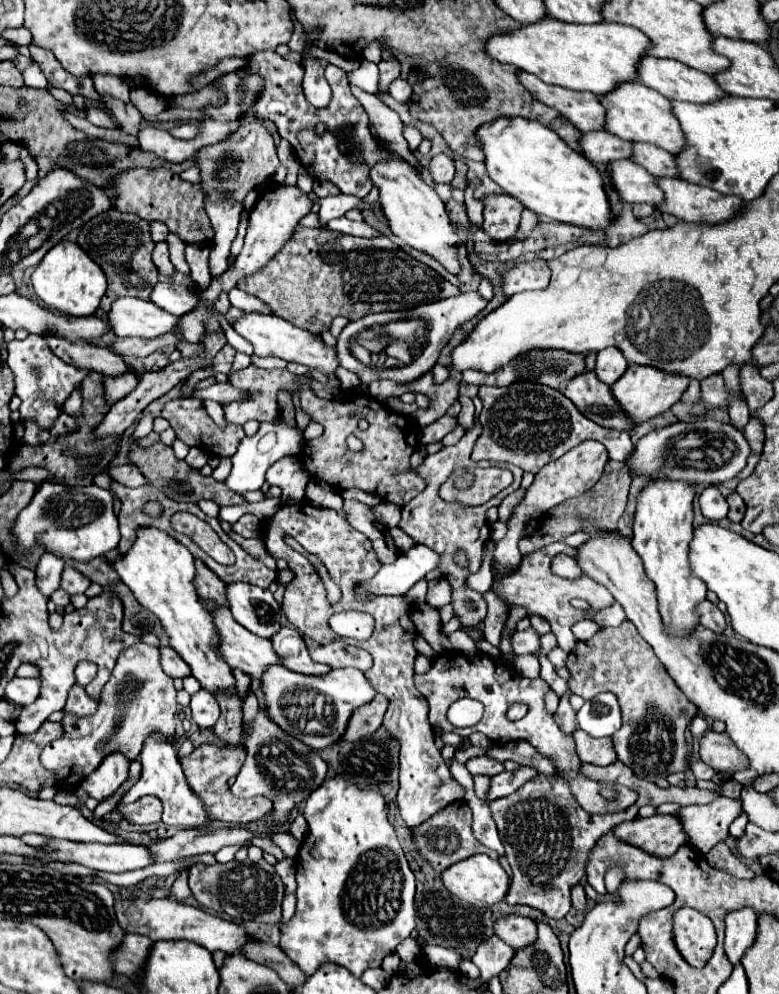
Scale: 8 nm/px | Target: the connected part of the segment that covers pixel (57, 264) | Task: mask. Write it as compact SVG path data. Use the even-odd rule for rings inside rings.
M60 242L58 246L54 246L36 266L32 274L32 284L36 296L44 304L50 302L52 308L72 316L92 316L98 310L100 300L108 288L102 268L96 262L92 262L88 254L80 250L74 242Z

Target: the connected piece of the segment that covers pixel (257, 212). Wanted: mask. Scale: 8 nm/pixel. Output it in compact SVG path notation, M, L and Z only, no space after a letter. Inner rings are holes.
M274 184L272 188L264 190L258 204L252 208L250 212L250 220L248 220L248 232L246 232L246 240L244 240L244 248L242 252L236 256L236 264L230 266L222 276L212 278L212 284L208 290L204 290L200 296L204 302L212 302L216 300L216 296L220 292L230 292L238 280L242 280L248 274L258 272L260 268L264 268L278 252L280 248L290 240L294 228L298 226L298 222L310 214L312 208L312 200L298 188L290 188L288 184Z

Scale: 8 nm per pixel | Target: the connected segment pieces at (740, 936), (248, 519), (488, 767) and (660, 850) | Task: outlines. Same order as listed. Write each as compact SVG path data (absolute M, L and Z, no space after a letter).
M740 908L726 914L726 954L732 964L738 964L744 952L756 938L756 912L752 908Z
M252 514L242 516L236 524L232 524L232 530L244 538L256 538L258 536L258 528L260 528L260 520Z
M478 756L474 760L468 760L466 768L468 768L468 772L472 776L484 774L484 776L492 778L492 776L496 776L496 774L500 774L504 770L504 764L498 762L498 760L494 760L494 758L490 758L490 756Z
M654 814L650 818L636 818L632 822L618 824L616 836L624 838L654 856L672 856L682 844L688 842L688 834L678 816Z

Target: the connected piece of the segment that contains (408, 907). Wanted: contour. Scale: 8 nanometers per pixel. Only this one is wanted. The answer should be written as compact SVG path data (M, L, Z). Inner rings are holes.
M334 776L312 792L302 814L310 830L296 860L298 904L290 922L280 926L280 948L306 976L312 976L322 964L334 962L360 978L364 970L380 968L384 956L392 954L414 930L414 874L388 822L386 798L378 790L362 790L342 776Z

